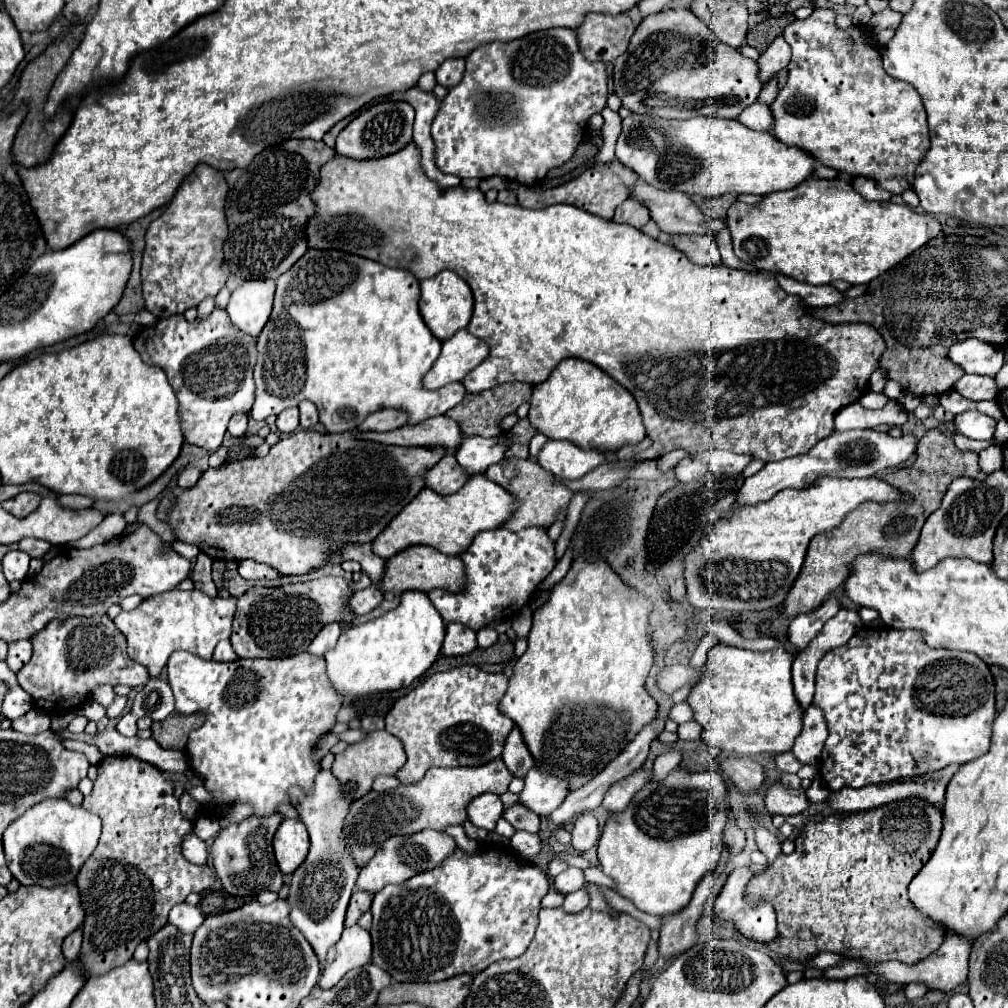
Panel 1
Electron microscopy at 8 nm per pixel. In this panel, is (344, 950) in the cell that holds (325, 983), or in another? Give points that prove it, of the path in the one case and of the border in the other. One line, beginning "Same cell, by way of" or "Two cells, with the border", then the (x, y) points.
Same cell, by way of (336, 967)

